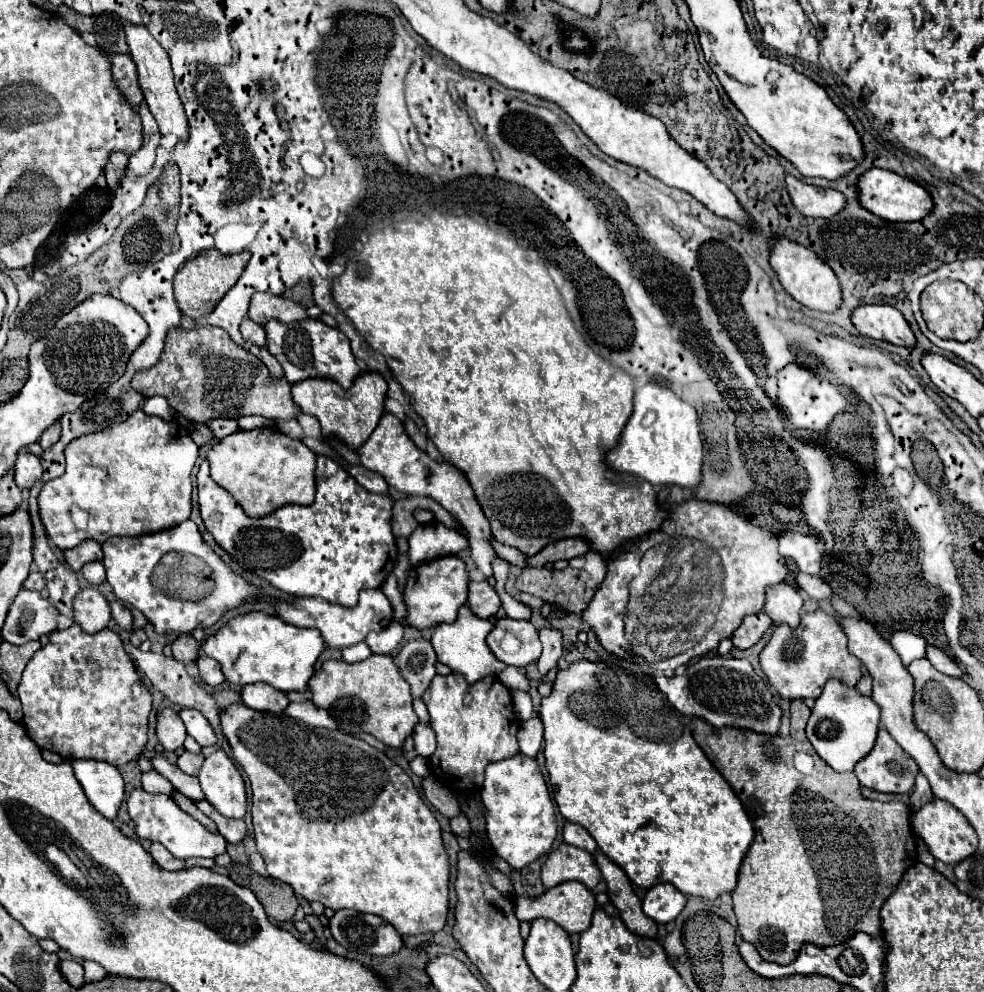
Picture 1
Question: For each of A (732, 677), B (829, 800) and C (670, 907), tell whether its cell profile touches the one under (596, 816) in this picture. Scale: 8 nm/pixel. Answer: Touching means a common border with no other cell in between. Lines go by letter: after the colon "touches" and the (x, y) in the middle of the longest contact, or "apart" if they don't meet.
A: touches (668, 698)
B: touches (738, 799)
C: touches (672, 885)

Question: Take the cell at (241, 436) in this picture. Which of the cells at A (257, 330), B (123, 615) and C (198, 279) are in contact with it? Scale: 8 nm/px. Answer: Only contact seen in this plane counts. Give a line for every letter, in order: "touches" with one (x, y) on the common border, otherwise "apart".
A: apart
B: apart
C: apart

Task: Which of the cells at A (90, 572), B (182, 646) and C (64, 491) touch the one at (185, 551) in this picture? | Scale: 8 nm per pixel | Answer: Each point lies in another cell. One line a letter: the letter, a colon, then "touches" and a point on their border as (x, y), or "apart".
A: touches (105, 569)
B: touches (185, 634)
C: touches (147, 534)

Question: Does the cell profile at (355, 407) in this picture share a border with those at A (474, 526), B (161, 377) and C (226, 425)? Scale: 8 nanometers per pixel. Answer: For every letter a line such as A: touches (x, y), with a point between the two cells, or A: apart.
A: touches (370, 432)
B: touches (294, 400)
C: apart

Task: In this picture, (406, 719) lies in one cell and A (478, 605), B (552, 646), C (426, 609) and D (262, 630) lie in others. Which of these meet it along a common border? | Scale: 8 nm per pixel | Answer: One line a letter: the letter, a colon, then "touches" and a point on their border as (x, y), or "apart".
A: apart
B: apart
C: apart
D: touches (309, 681)

